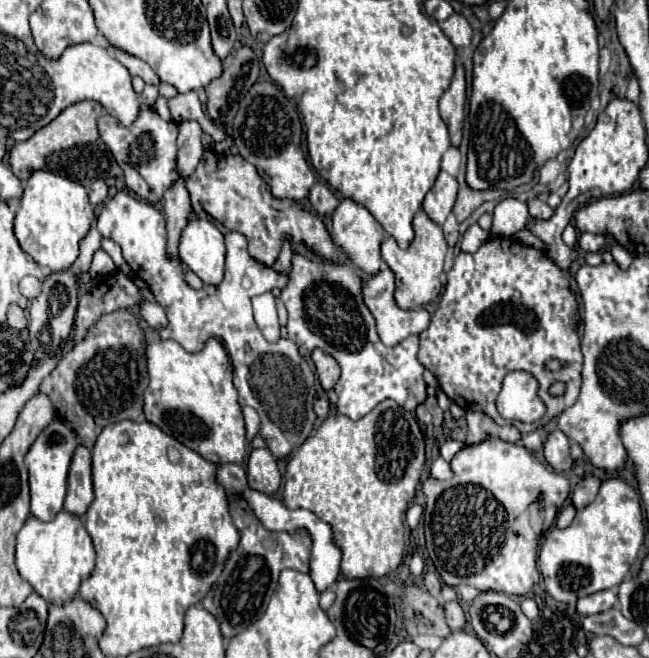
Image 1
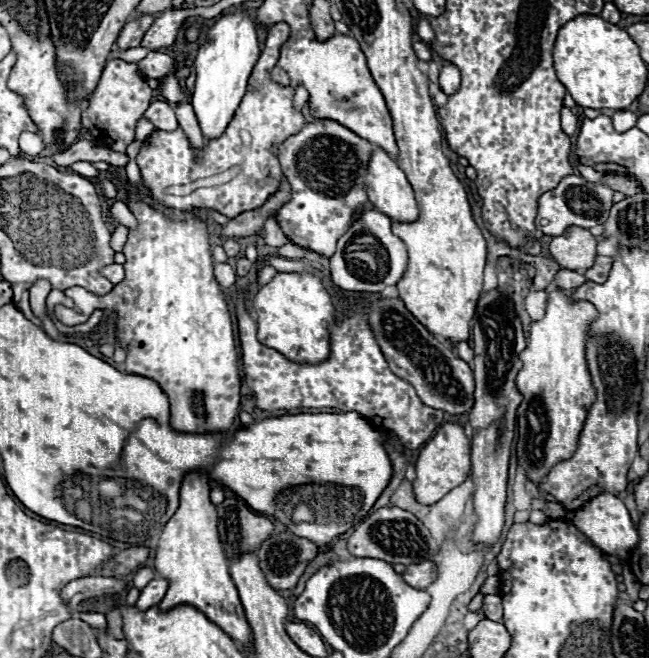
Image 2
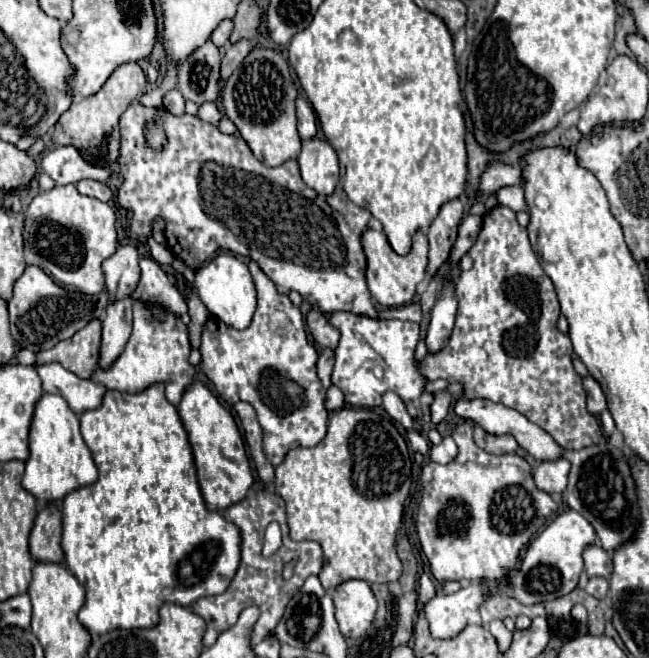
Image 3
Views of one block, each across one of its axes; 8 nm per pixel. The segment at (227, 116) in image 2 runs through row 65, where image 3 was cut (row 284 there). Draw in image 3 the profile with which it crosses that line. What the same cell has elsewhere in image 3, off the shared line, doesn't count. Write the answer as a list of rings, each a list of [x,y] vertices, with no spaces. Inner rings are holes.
[[[218,254],[214,260],[210,260],[200,270],[196,270],[194,286],[198,290],[200,300],[210,310],[210,314],[214,314],[222,322],[226,322],[228,326],[238,328],[238,330],[244,330],[250,326],[254,312],[256,312],[258,298],[256,298],[254,280],[252,280],[250,270],[244,260],[230,256],[230,254]]]

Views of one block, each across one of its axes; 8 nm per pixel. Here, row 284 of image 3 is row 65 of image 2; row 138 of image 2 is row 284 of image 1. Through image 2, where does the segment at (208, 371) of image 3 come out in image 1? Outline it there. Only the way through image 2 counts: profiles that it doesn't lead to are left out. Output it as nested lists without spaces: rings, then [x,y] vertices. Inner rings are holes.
[[[120,190],[114,198],[104,202],[104,206],[98,214],[98,230],[104,238],[114,240],[122,248],[122,256],[128,262],[128,266],[132,268],[134,276],[142,278],[150,286],[150,292],[154,294],[156,302],[166,310],[168,324],[164,328],[160,328],[158,334],[162,338],[174,338],[182,348],[186,348],[190,352],[202,350],[202,346],[206,344],[206,338],[222,340],[226,346],[226,352],[234,364],[234,386],[238,388],[240,404],[252,406],[260,414],[260,418],[262,418],[260,436],[266,440],[270,452],[276,458],[284,458],[290,454],[290,450],[302,446],[302,442],[310,436],[314,422],[316,422],[316,414],[312,410],[312,404],[316,400],[314,372],[310,370],[308,362],[302,358],[302,354],[298,352],[294,342],[280,338],[276,344],[270,344],[268,340],[264,340],[264,336],[258,330],[254,316],[252,316],[252,298],[260,296],[264,292],[270,292],[274,286],[278,286],[278,288],[286,286],[286,276],[276,272],[274,268],[268,268],[268,266],[260,264],[258,260],[254,260],[246,250],[246,238],[242,234],[228,232],[224,236],[224,240],[226,240],[226,266],[224,266],[222,282],[218,286],[204,286],[202,290],[190,288],[184,280],[182,262],[176,258],[168,258],[166,220],[164,220],[162,210],[158,206],[146,202],[144,198],[136,196],[134,192],[128,192],[128,190]]]

